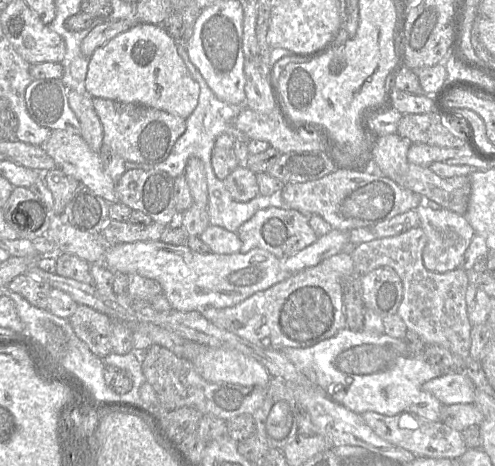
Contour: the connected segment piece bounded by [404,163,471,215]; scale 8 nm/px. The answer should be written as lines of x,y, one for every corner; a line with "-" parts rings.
413,163
404,175
404,188
460,215
465,215
471,194
469,176
440,177
429,167

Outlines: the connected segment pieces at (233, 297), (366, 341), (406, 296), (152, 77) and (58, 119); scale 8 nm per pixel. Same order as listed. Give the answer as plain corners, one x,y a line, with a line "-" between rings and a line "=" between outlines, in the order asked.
144,241
126,244
109,245
102,264
114,273
138,274
142,277
157,281
172,308
180,311
200,311
206,307
226,308
234,306
256,292
287,279
288,272
281,270
280,259
272,253
254,248
242,254
201,254
191,250
187,245
174,246
158,241
=
348,327
333,337
311,347
286,347
280,350
301,372
311,368
316,373
318,387
334,402
357,414
373,411
385,416
402,412
413,413
422,419
440,420
441,402
424,391
425,382
441,376
422,354
414,354
403,339
366,330
353,331
=
418,226
396,236
374,239
356,246
351,254
357,273
361,276
382,267
393,268
402,281
403,298
397,315
404,321
407,330
415,332
426,344
436,344
466,358
471,346
471,324
466,307
466,290
470,273
456,268
445,273
426,269
423,249
427,237
=
141,23
97,48
89,58
87,95
165,111
187,120
199,102
200,87
179,55
174,39
161,25
=
61,79
32,80
25,91
31,118
40,126
80,135
81,127
68,102
68,89

